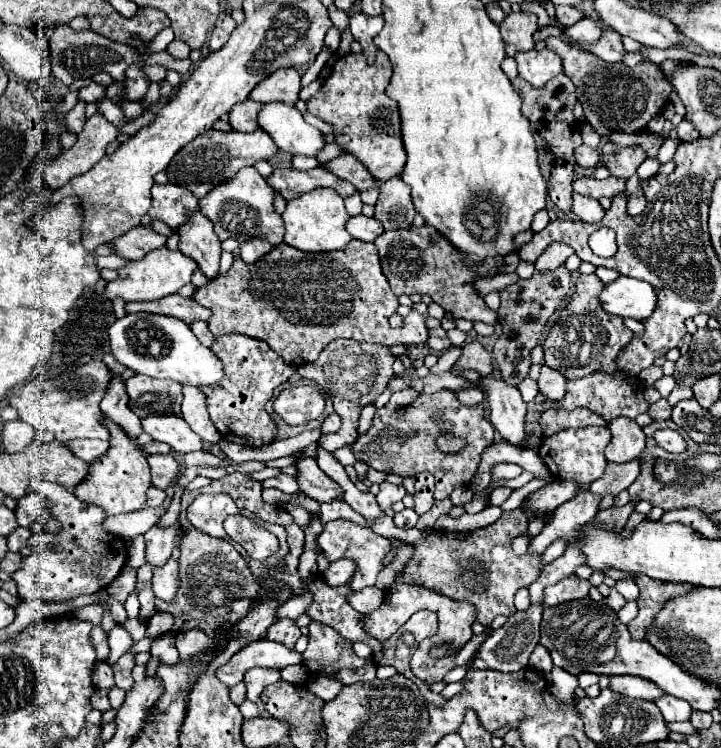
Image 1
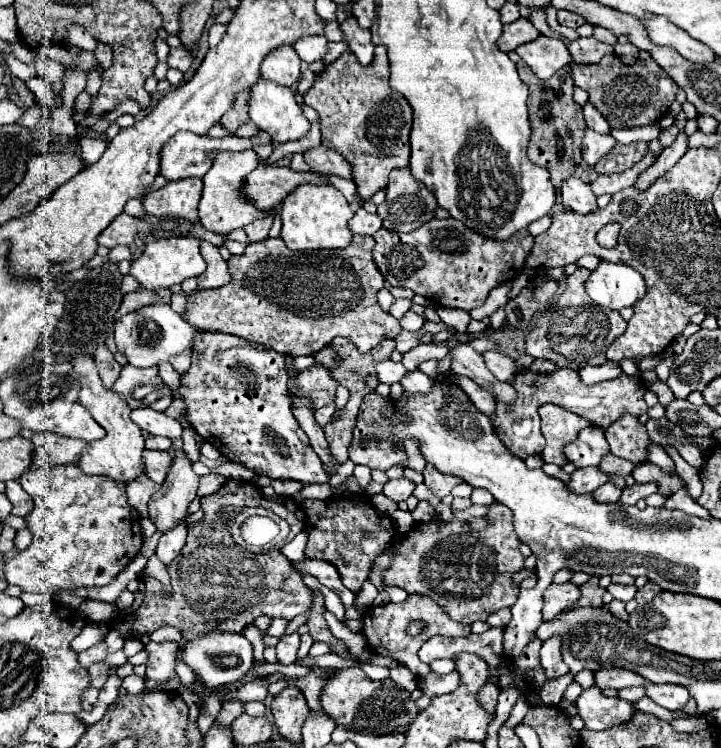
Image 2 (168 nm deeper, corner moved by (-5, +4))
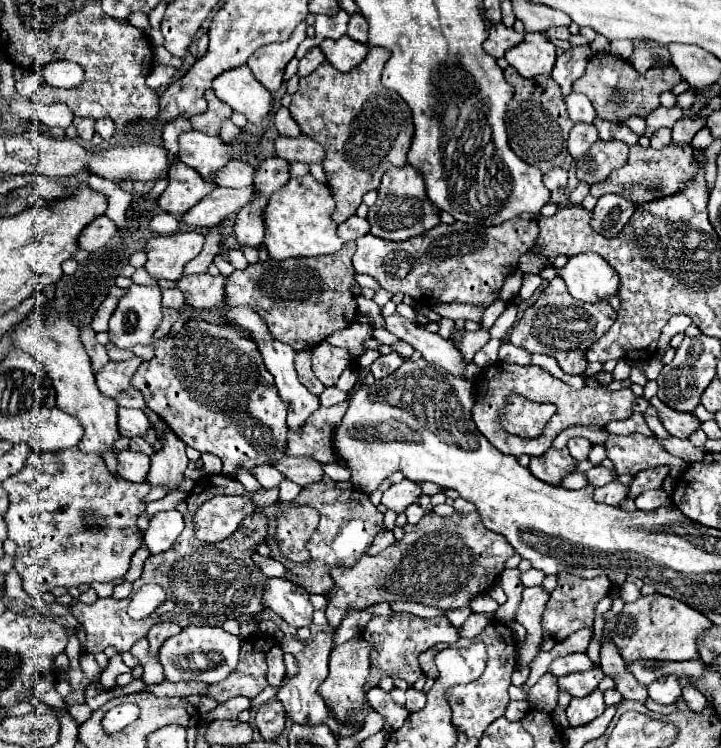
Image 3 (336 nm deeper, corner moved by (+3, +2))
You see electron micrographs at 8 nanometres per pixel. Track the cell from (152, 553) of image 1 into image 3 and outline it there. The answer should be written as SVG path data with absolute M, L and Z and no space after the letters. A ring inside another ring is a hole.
M143 409L145 415L149 417L151 429L157 433L157 439L161 441L161 449L151 457L151 469L147 475L147 481L151 487L163 485L169 491L175 491L177 485L183 481L183 471L187 469L187 455L185 455L185 443L167 427L159 431L155 423L159 421L159 415L153 413L151 409Z

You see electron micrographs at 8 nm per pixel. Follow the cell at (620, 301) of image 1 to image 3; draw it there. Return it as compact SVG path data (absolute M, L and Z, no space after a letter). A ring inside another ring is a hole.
M579 253L569 257L567 265L555 269L573 299L599 303L605 295L617 293L617 273L597 253Z

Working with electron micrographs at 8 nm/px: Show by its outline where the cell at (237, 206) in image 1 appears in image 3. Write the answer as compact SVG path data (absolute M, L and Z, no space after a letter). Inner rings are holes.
M187 131L179 135L177 159L193 167L203 179L211 179L211 173L229 163L231 149L219 139L199 131Z

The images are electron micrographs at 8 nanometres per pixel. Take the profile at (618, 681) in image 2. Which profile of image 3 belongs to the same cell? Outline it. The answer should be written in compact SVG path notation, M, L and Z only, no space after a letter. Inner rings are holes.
M591 669L591 671L583 671L583 673L569 673L569 675L563 675L557 679L557 687L559 687L559 691L569 693L571 697L585 697L597 689L601 679L603 679L601 669Z

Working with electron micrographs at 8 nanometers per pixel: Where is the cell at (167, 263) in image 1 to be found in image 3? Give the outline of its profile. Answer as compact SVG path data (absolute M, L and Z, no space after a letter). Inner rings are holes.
M179 231L173 235L157 235L147 241L145 269L153 277L179 281L183 267L203 249L205 237L199 231Z

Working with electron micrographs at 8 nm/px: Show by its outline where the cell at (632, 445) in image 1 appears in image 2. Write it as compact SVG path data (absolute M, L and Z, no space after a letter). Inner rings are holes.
M633 415L619 417L617 423L613 423L609 429L605 429L605 437L607 437L607 443L611 445L613 455L629 459L635 465L645 461L649 437L637 417L633 417Z

